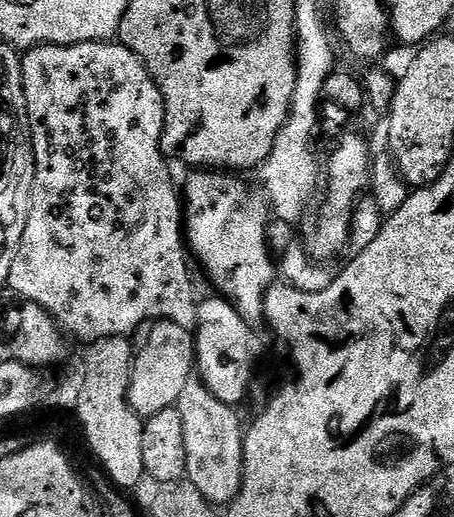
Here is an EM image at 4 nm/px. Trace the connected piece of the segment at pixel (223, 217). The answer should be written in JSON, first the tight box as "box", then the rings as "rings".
{"box":[183,169,278,325],"rings":[[[197,169],[192,172],[193,176],[186,181],[185,187],[183,183],[183,230],[187,236],[187,247],[191,252],[192,258],[201,262],[201,267],[205,270],[206,275],[213,281],[214,287],[217,289],[216,294],[222,299],[226,299],[232,307],[237,310],[239,317],[243,317],[250,325],[260,324],[265,317],[265,294],[269,292],[269,288],[274,286],[275,280],[278,278],[277,267],[273,264],[273,255],[269,252],[269,247],[265,242],[269,239],[269,215],[271,219],[271,203],[267,198],[264,190],[256,191],[253,187],[248,187],[244,183],[244,178],[238,177],[233,173],[222,173],[217,169]]]}

